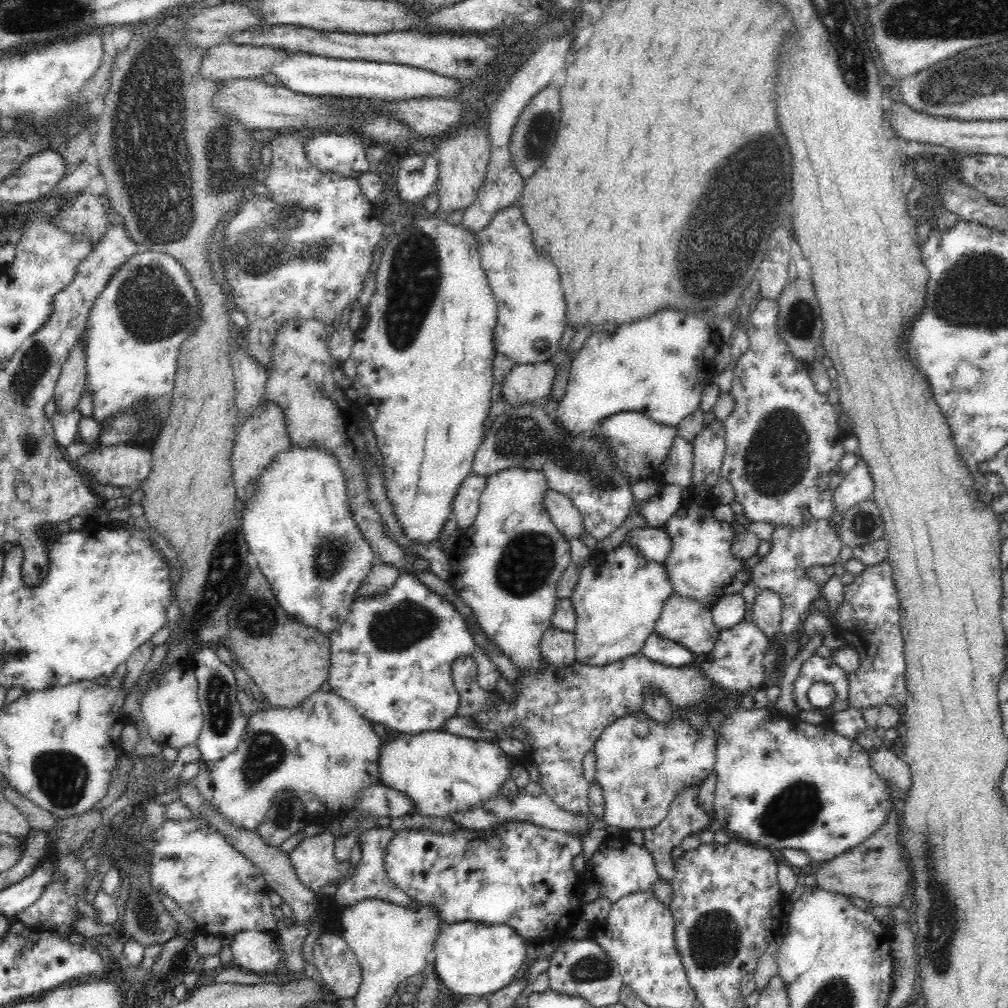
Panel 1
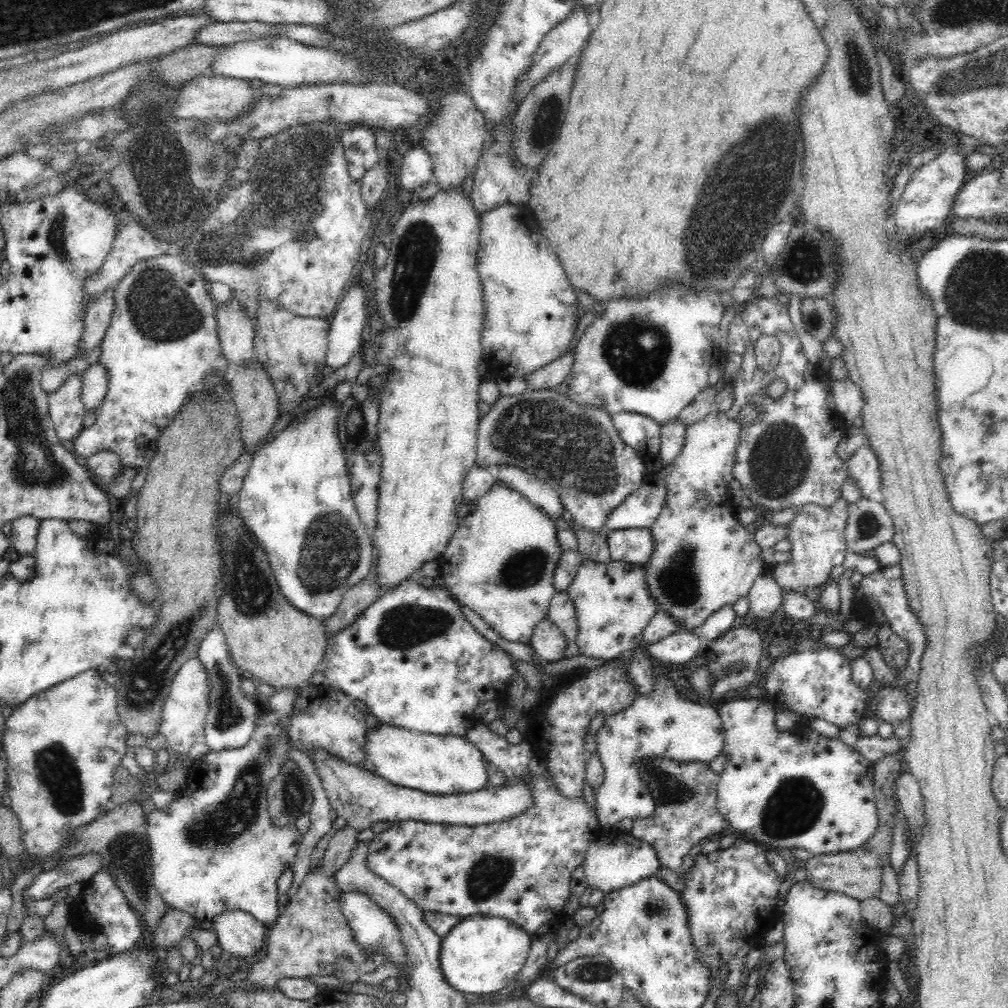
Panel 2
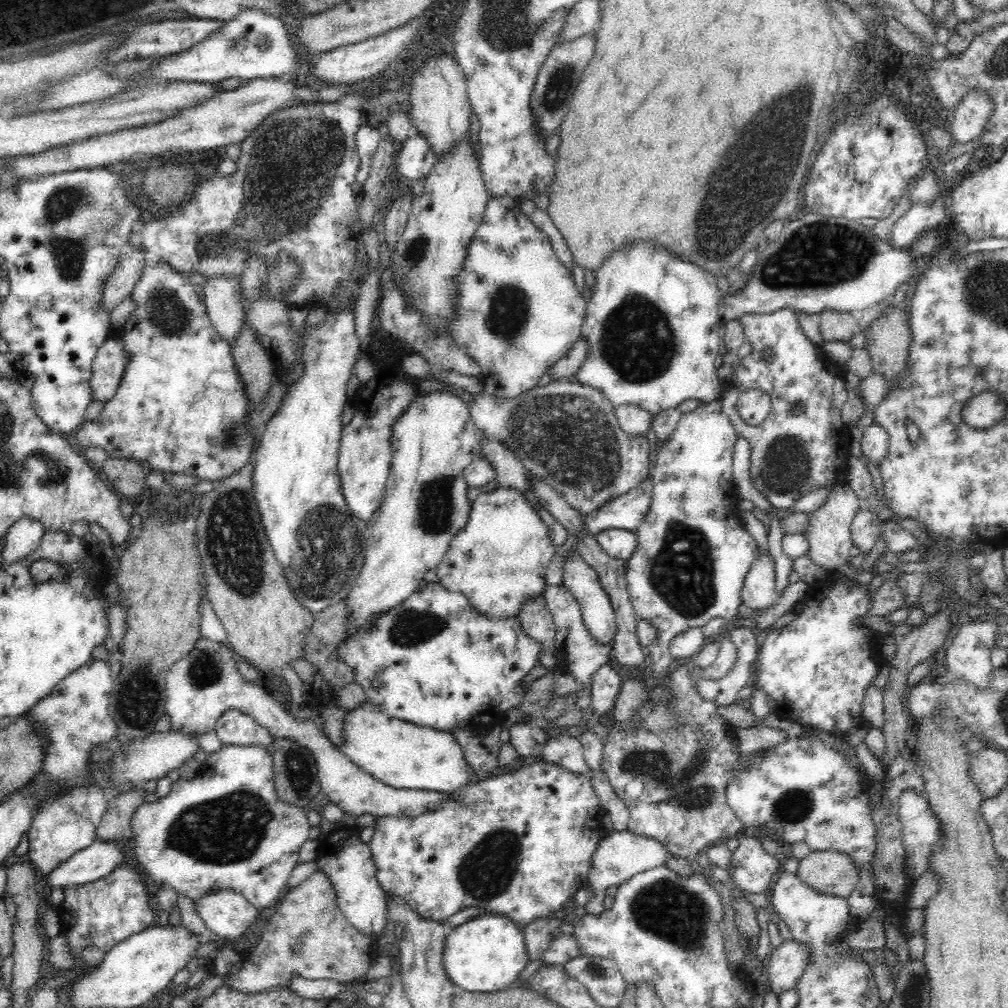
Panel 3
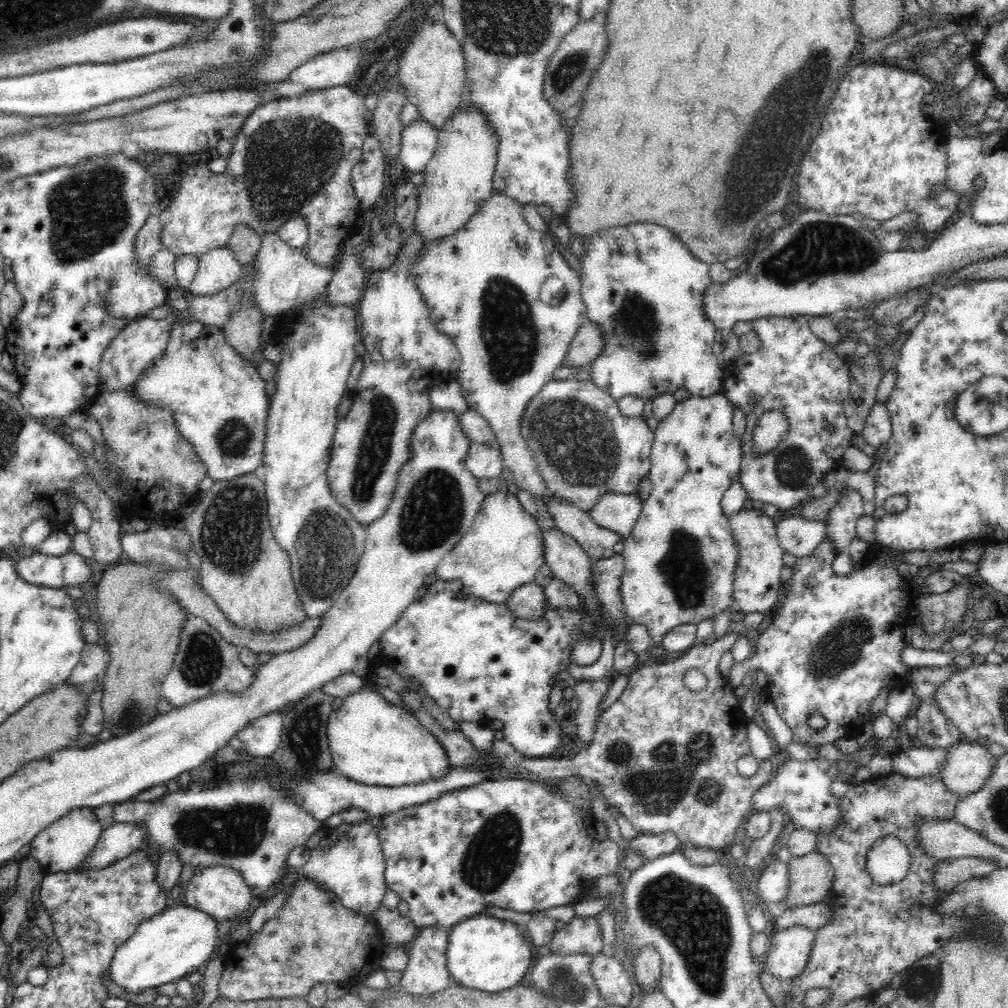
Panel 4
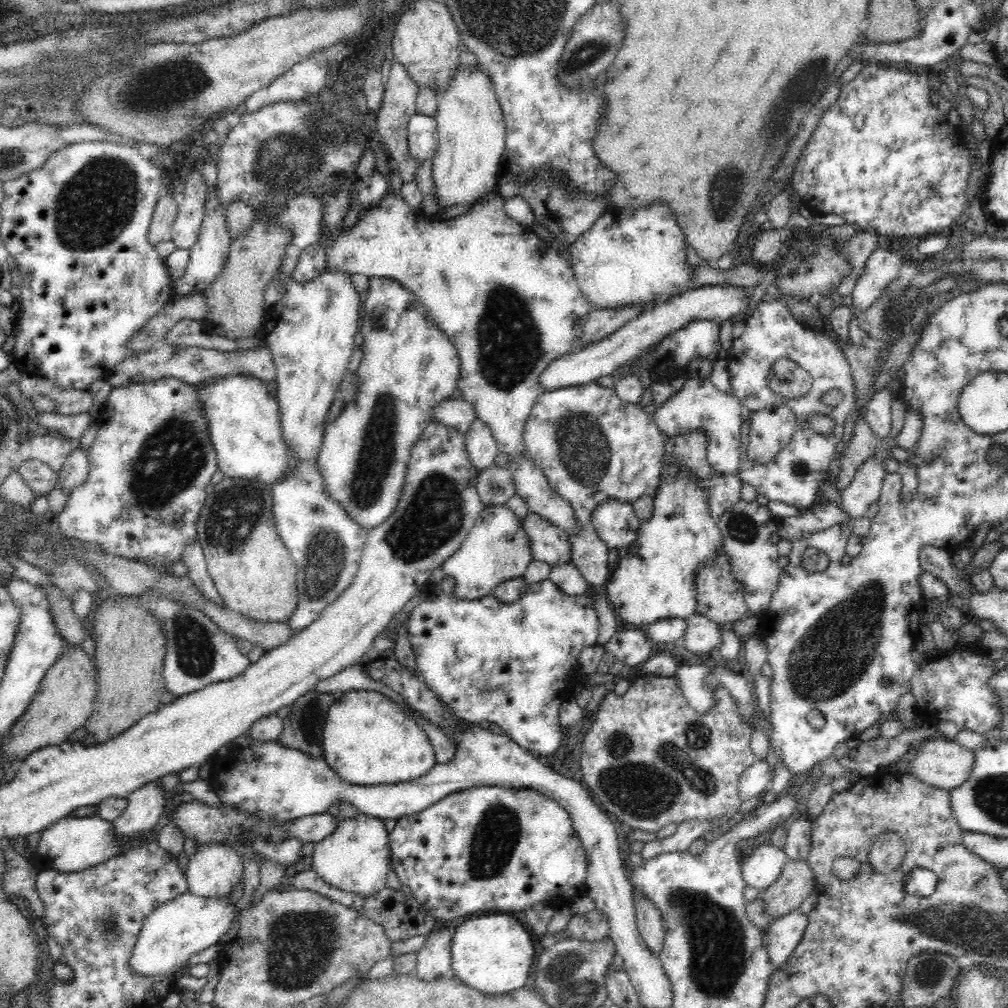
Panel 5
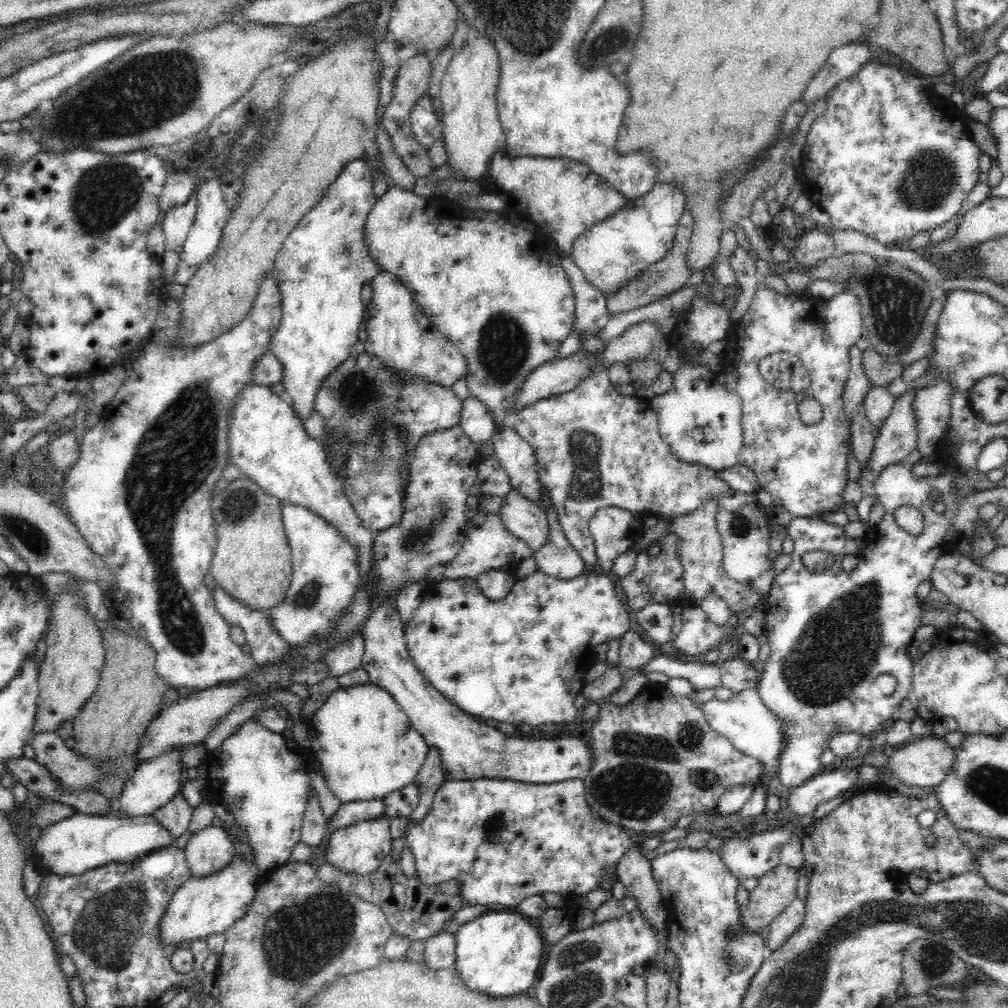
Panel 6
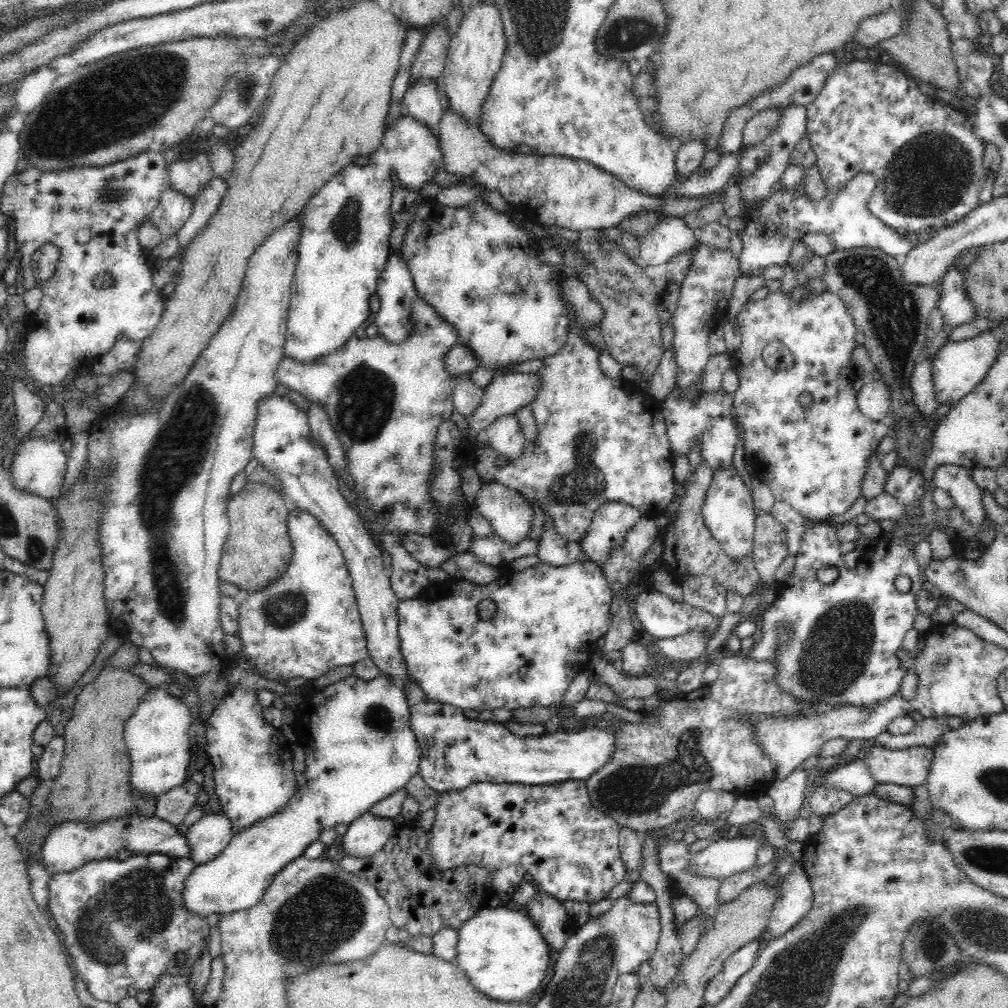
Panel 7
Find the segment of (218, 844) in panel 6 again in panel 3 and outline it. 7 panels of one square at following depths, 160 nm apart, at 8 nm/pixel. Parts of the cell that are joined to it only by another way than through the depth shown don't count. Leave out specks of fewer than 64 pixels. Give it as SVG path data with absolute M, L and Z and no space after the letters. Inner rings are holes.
M220 889L197 900L194 905L200 919L206 923L208 934L217 934L221 941L240 941L244 932L254 924L259 912L240 893Z

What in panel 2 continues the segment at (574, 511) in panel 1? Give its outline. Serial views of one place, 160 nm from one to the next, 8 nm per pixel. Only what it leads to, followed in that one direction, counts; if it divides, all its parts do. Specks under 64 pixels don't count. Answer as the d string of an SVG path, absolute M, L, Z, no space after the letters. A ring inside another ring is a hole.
M500 465L498 480L523 494L528 500L553 521L562 518L567 511L559 494L536 475L512 465Z

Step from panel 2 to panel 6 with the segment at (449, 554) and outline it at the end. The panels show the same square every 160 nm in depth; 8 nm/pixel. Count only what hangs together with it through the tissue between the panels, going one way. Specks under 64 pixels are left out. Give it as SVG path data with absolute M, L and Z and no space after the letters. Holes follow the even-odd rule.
M480 510L472 519L462 548L452 562L445 564L444 576L445 578L456 579L468 577L468 579L474 579L476 582L482 573L490 570L514 574L518 565L532 554L532 549L524 541L506 530L499 513L494 514Z

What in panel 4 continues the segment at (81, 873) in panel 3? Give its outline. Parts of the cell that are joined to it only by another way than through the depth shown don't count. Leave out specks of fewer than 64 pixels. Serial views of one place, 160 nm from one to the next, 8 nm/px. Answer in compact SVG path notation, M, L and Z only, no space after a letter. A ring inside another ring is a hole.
M114 822L101 832L96 846L88 852L82 864L74 868L74 873L108 868L116 861L140 850L143 841L144 829L140 825Z

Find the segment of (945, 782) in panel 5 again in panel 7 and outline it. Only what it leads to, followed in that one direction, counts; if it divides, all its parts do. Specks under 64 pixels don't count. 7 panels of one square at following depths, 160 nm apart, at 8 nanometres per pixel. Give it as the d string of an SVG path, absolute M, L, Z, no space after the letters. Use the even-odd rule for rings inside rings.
M876 743L864 763L876 783L914 789L928 780L933 756L934 751L930 747L894 750Z

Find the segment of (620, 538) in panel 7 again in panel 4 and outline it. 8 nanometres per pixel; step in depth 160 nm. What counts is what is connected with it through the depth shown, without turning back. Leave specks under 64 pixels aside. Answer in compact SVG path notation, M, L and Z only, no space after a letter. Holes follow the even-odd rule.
M638 491L622 495L607 492L588 514L600 528L607 528L628 538L640 516L642 503Z

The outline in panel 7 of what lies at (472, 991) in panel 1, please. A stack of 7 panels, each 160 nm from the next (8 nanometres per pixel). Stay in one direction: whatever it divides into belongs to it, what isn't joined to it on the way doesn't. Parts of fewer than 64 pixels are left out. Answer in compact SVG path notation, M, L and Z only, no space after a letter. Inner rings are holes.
M507 907L484 908L457 933L456 964L482 994L503 1002L525 1002L540 986L550 952L542 933L529 917Z

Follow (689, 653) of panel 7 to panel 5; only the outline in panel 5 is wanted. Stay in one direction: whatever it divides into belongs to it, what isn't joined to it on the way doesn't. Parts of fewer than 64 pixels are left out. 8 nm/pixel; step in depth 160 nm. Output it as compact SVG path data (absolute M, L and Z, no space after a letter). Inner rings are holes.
M700 613L687 618L687 631L684 637L686 649L695 655L715 652L722 644L721 631L716 623Z

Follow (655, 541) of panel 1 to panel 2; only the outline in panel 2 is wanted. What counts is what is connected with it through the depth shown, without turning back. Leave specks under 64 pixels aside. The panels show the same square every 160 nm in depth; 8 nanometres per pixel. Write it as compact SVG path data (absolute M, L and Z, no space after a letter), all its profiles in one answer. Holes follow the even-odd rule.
M629 528L607 533L607 545L612 560L642 565L651 559L654 543L649 528Z

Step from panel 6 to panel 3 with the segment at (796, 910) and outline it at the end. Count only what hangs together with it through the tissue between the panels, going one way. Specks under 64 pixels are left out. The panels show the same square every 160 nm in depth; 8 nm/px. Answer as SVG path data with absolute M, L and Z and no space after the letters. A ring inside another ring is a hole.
M790 938L770 952L766 960L764 980L775 995L795 988L808 962L808 951L802 943Z

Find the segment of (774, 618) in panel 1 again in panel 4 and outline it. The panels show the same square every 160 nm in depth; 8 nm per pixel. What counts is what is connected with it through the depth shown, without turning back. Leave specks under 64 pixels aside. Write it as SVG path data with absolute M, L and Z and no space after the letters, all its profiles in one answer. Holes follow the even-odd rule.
M752 508L750 511L742 509L736 513L736 516L729 517L730 526L733 530L734 540L738 549L739 561L735 572L735 583L733 586L733 599L736 611L740 615L753 612L768 612L774 602L776 602L776 592L782 585L780 581L780 572L784 568L783 550L777 541L775 524L772 518L768 517L762 511Z

